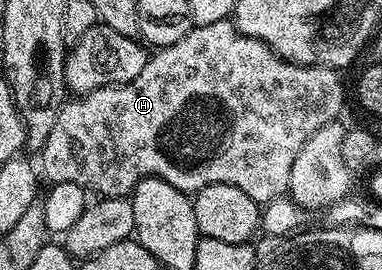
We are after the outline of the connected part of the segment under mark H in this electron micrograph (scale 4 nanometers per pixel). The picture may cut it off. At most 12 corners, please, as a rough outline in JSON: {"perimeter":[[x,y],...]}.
{"perimeter":[[193,25],[69,97],[49,183],[267,204],[341,117],[330,66]]}

